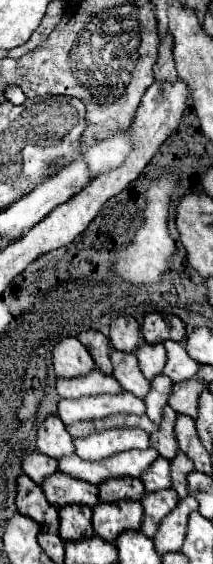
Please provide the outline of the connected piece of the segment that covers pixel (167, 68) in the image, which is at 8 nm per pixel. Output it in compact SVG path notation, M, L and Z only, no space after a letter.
M167 33L163 43L159 45L159 57L153 67L155 81L177 81L177 69L175 69L173 59L175 59L173 57L173 37L171 33Z

